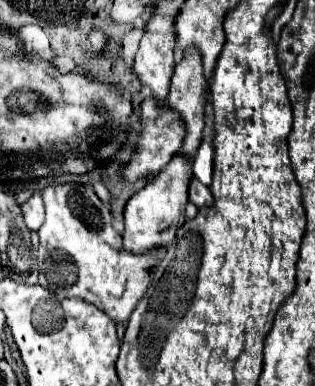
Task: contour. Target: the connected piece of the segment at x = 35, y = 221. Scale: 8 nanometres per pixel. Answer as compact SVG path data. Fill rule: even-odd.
M39 193L31 195L27 203L21 205L21 213L23 213L23 221L27 225L29 231L37 231L43 223L43 217L45 217L45 211L43 211L43 199Z

